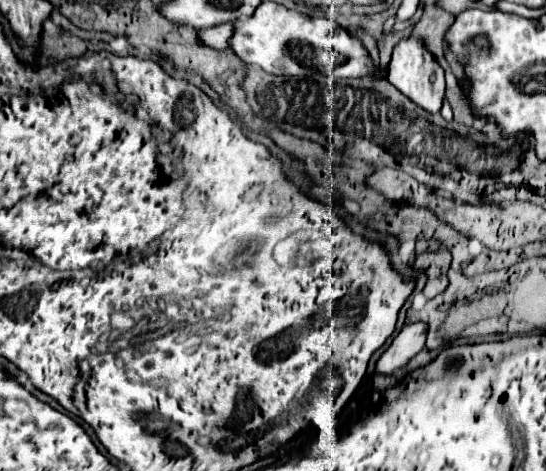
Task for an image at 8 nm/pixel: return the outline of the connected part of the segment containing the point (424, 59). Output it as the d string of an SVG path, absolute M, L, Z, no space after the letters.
M408 37L406 41L400 41L394 47L392 61L388 65L388 77L386 77L402 95L406 95L410 101L414 101L418 107L426 109L428 113L440 113L442 101L444 101L444 91L446 91L446 81L444 81L444 69L440 63L424 49L420 39Z

